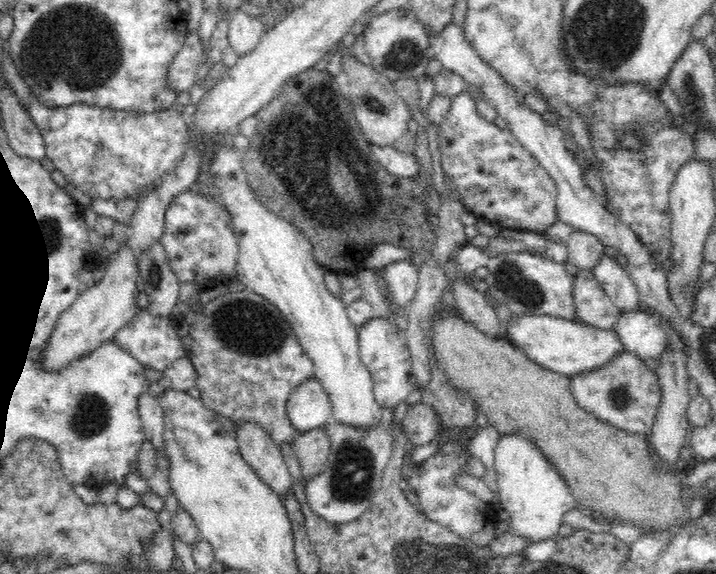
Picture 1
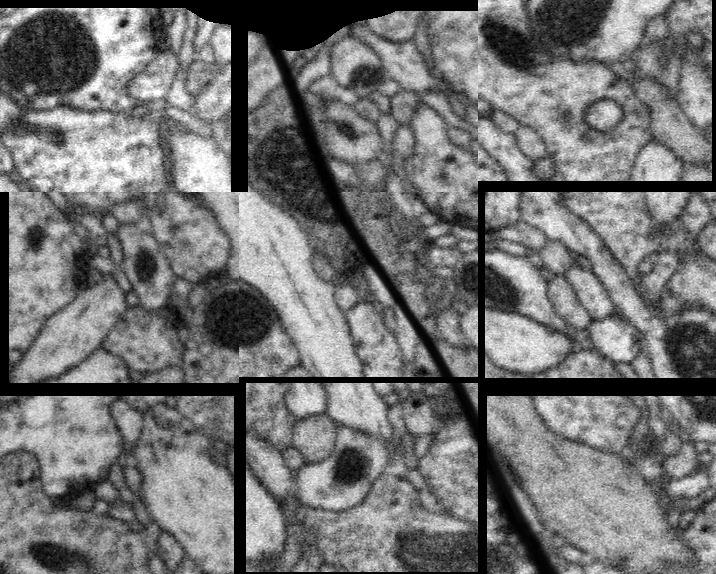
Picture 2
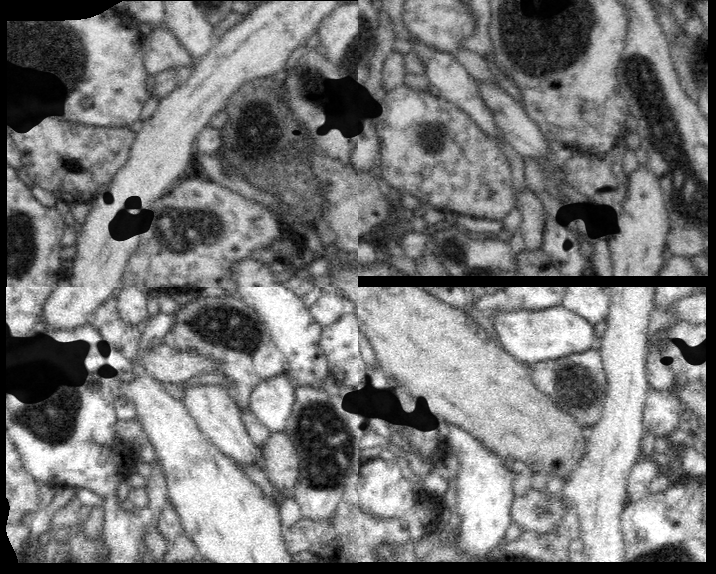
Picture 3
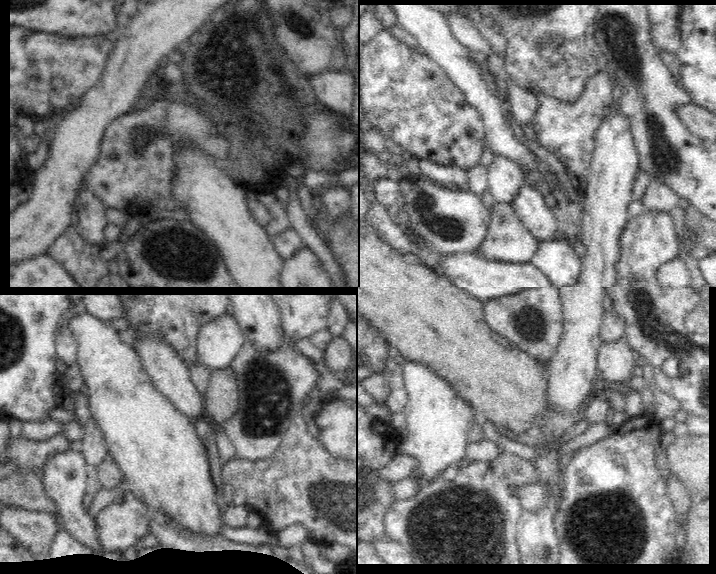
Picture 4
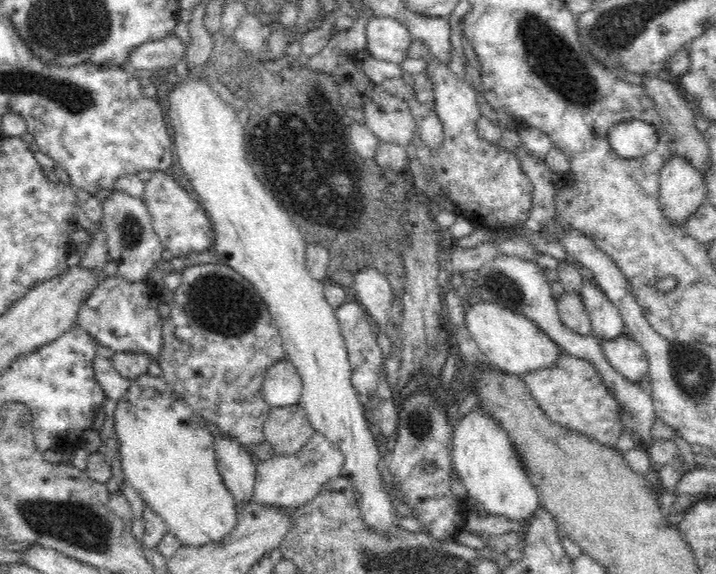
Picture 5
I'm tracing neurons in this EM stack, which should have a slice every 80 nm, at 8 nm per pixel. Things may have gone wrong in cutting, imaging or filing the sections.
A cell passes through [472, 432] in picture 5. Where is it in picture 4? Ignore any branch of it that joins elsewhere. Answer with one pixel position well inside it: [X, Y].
[439, 421]

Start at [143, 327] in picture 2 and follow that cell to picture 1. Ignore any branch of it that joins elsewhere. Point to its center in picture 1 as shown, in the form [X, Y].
[153, 341]

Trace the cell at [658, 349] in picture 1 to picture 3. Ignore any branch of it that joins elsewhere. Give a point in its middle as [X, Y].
[587, 296]

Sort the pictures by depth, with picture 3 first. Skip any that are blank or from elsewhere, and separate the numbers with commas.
3, 4, 1, 2, 5

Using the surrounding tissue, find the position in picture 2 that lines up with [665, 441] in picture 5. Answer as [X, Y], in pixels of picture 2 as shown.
[669, 442]

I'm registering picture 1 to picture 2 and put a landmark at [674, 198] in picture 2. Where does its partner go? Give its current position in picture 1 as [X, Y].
[700, 201]

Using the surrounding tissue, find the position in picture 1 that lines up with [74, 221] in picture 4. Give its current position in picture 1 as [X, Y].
[146, 300]

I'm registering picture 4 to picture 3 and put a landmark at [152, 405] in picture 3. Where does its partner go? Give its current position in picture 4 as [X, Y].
[97, 340]

